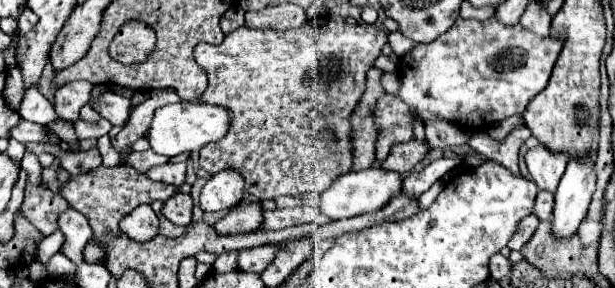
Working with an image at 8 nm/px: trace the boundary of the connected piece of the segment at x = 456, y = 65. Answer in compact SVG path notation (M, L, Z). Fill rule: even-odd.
M457 19L445 35L427 45L417 45L411 53L401 57L399 77L403 81L399 95L383 95L375 107L375 123L381 127L381 139L377 141L377 163L383 163L389 155L393 143L403 143L413 139L413 123L427 123L433 119L447 119L463 127L491 127L491 123L503 121L511 115L523 115L529 101L545 89L555 59L561 51L561 39L549 35L537 39L529 31L515 27L501 27L497 19L475 21L475 19Z

